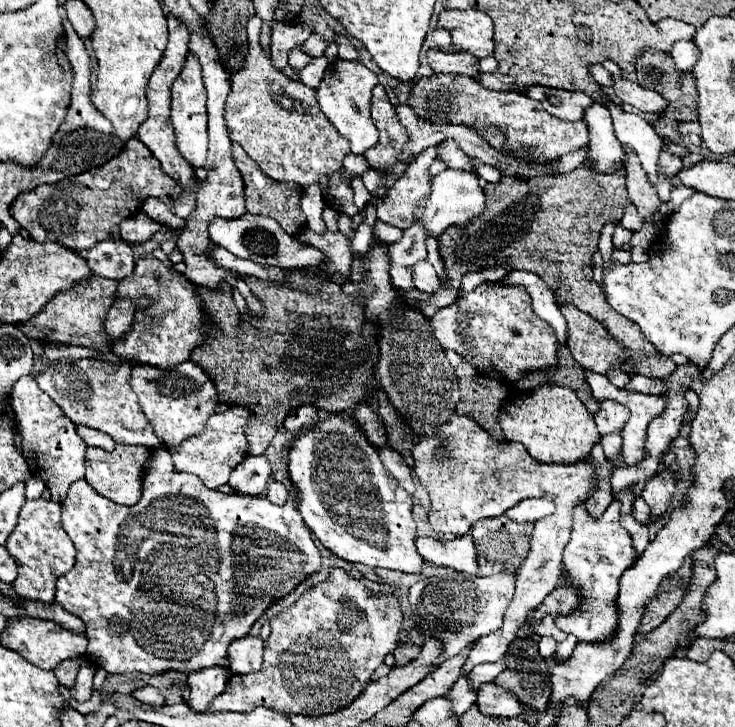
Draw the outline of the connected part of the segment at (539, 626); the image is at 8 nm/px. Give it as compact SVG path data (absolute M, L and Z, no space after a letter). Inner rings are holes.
M529 612L527 620L521 624L521 628L523 628L527 634L531 634L531 636L553 636L553 638L557 640L557 644L563 642L567 634L563 632L563 630L555 628L555 622L553 622L551 616L543 616L541 622L533 624L533 622L531 622L531 614L533 614L533 612Z

